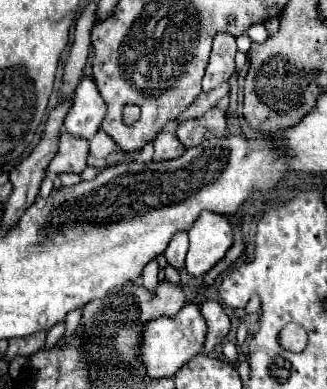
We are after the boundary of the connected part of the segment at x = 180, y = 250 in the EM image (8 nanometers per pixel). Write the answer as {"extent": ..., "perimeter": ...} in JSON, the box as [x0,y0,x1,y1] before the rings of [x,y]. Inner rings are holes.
{"extent":[164,233,188,271],"perimeter":[[[180,233],[178,237],[172,239],[172,245],[168,245],[164,257],[166,257],[168,265],[172,265],[174,269],[180,271],[180,269],[184,267],[186,251],[188,251],[188,235],[186,235],[186,233]]]}

